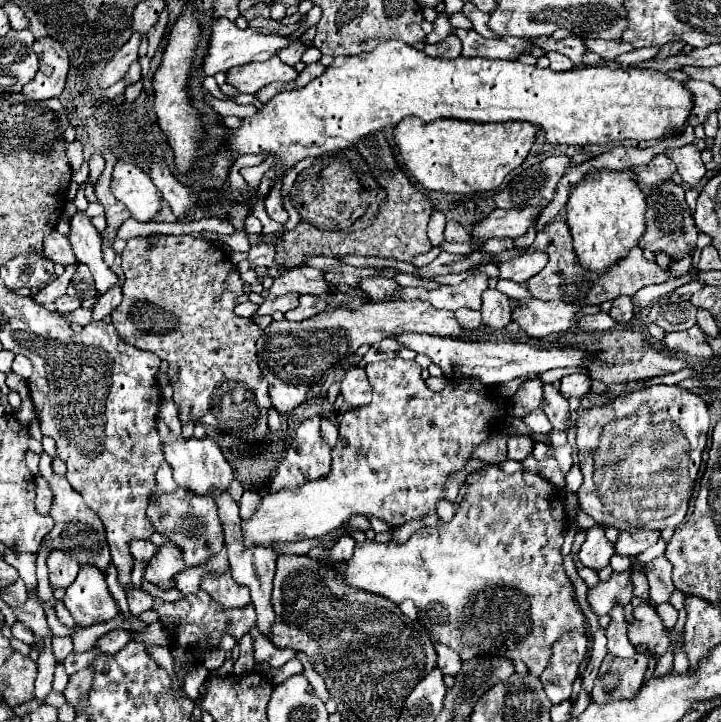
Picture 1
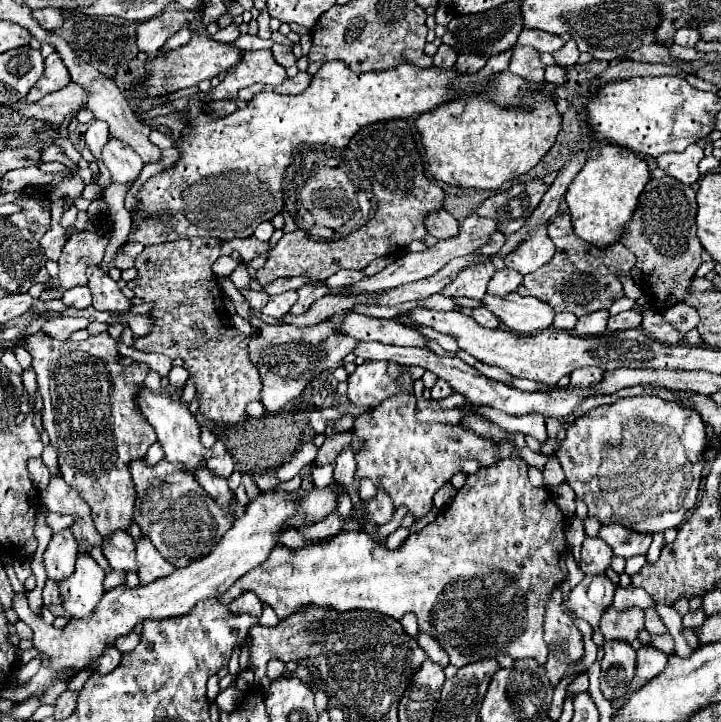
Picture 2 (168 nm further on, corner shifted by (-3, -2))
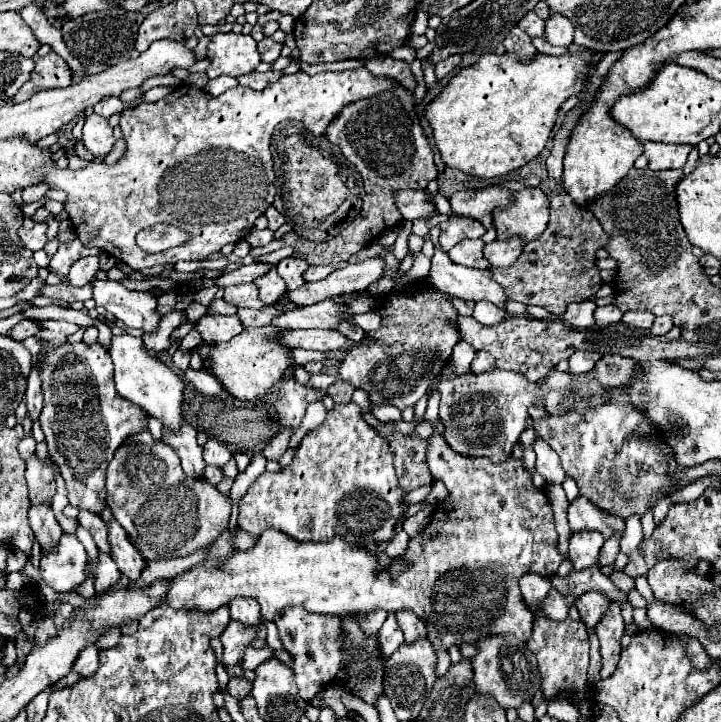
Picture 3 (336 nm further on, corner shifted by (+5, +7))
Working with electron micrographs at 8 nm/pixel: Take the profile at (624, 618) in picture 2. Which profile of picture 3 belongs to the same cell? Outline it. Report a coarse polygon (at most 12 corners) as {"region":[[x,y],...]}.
{"region":[[585,592],[577,600],[581,620],[595,628],[609,612],[603,592]]}

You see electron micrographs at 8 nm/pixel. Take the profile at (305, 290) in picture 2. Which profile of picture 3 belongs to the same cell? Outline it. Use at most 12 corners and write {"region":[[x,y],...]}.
{"region":[[285,258],[277,264],[287,292],[305,284],[303,272],[309,266],[299,258]]}

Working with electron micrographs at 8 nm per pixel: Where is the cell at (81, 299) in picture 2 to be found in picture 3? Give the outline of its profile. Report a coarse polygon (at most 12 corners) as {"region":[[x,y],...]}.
{"region":[[99,258],[77,260],[69,270],[71,286],[85,286],[99,270]]}

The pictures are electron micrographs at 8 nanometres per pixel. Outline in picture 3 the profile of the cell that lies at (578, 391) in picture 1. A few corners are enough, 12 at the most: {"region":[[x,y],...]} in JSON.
{"region":[[575,352],[569,370],[583,374],[601,358],[599,352]]}

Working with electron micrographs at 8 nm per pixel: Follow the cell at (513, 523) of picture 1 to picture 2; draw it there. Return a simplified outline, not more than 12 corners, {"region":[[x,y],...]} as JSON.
{"region":[[517,457],[395,551],[277,545],[253,591],[417,617],[463,667],[547,659],[565,517]]}

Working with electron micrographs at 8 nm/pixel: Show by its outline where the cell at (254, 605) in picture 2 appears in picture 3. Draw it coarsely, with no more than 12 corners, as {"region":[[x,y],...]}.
{"region":[[237,596],[229,602],[233,620],[259,624],[261,608],[253,598]]}

